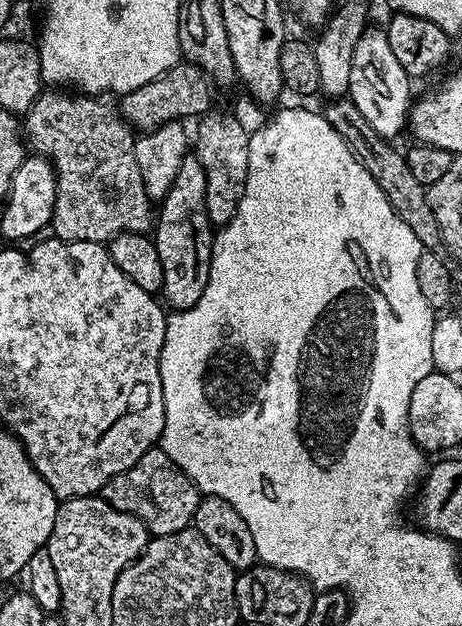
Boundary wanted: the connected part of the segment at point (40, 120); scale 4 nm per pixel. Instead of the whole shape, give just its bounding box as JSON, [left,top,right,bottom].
[24,89,152,241]

